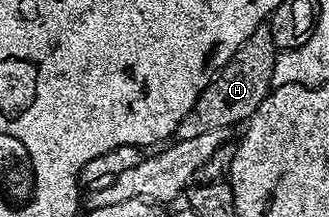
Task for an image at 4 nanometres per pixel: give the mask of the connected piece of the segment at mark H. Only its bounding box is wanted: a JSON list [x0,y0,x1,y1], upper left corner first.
[177,26,279,139]

